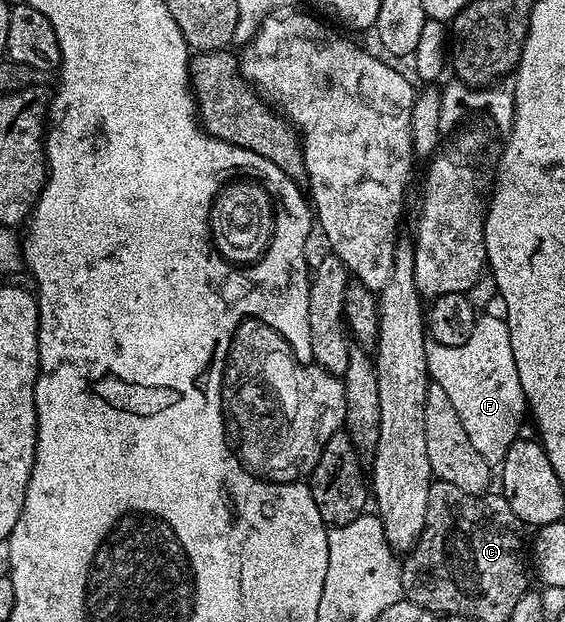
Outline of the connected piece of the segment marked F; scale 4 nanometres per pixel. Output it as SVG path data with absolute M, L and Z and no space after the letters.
M507 339L501 341L497 349L497 362L485 361L484 351L476 349L473 343L440 345L430 340L425 350L432 384L443 387L447 399L451 399L475 451L479 451L487 462L501 463L508 448L522 432L521 420L527 417L523 383L519 383L519 371L515 371L511 343Z

